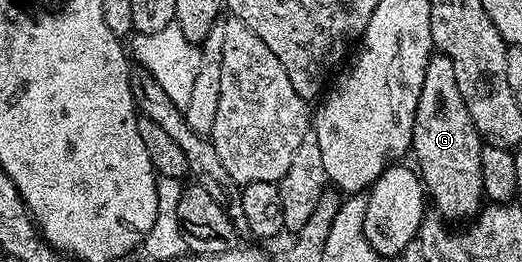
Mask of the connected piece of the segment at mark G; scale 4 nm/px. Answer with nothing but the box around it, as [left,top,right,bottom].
[411,53,483,221]

